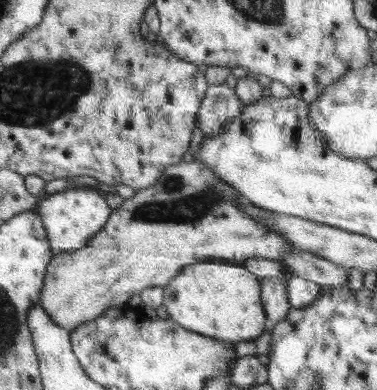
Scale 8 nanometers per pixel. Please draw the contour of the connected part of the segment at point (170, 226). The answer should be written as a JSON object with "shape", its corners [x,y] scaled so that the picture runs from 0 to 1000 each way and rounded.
{"shape":[[[477,413],[472,421],[448,426],[403,477],[363,487],[355,505],[334,510],[324,521],[324,528],[308,533],[300,549],[289,554],[289,564],[279,579],[247,605],[225,633],[210,636],[210,641],[159,646],[141,656],[141,667],[130,677],[127,703],[117,713],[117,736],[109,746],[109,774],[103,782],[130,805],[143,831],[154,831],[159,841],[175,844],[186,862],[191,862],[194,851],[202,851],[202,841],[207,841],[212,831],[228,831],[228,826],[239,826],[239,821],[255,821],[260,810],[276,808],[292,790],[337,779],[355,754],[371,754],[374,744],[385,738],[438,733],[438,728],[446,728],[485,687],[507,677],[520,677],[531,669],[599,669],[642,677],[655,662],[679,659],[732,669],[748,667],[756,651],[764,651],[775,638],[785,638],[777,636],[756,610],[740,605],[735,595],[714,595],[714,590],[706,590],[698,564],[674,564],[653,554],[653,546],[629,528],[639,510],[634,487],[623,487],[623,482],[615,482],[592,462],[576,456],[568,438],[544,421],[525,415],[491,418],[488,413]]]}

